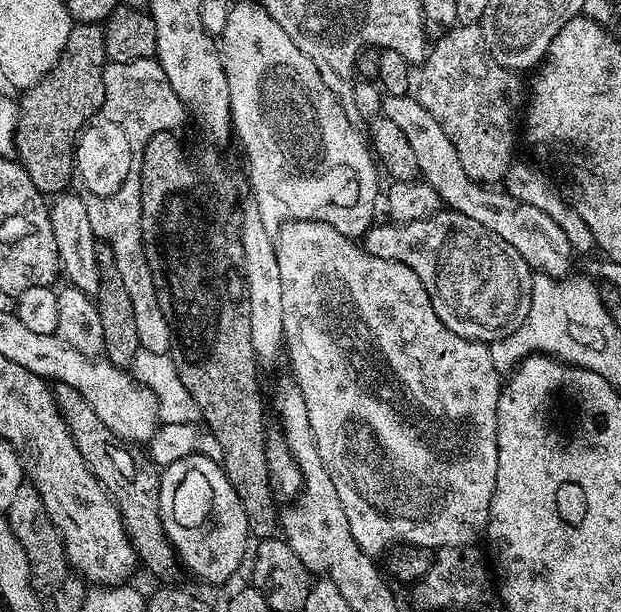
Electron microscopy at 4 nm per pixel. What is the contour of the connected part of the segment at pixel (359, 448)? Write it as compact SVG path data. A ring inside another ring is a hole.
M286 221L277 230L275 241L277 267L281 267L281 307L283 308L283 336L285 338L285 357L291 360L291 373L296 385L301 387L301 395L305 395L305 408L309 410L309 427L313 427L313 439L317 443L317 451L321 451L323 465L333 479L333 487L337 487L337 495L341 499L341 507L345 507L345 516L349 518L349 531L361 551L365 551L372 559L384 556L396 543L412 545L415 541L431 541L431 533L463 533L463 529L479 529L479 525L487 525L493 491L497 483L497 403L501 392L501 375L497 367L493 367L491 350L484 342L470 341L445 327L441 319L437 319L437 311L433 311L433 303L417 275L405 267L405 263L397 263L393 259L377 259L377 255L369 255L362 244L354 237L346 237L329 223L324 221Z

